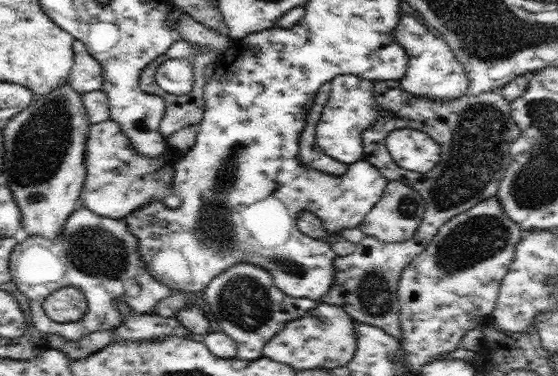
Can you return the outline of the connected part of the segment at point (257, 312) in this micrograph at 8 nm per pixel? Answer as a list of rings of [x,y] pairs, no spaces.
[[[238,263],[212,281],[204,289],[207,314],[218,322],[218,329],[236,341],[238,359],[255,360],[263,355],[266,343],[278,334],[287,322],[300,319],[318,305],[304,297],[290,297],[274,285],[274,279],[262,267]]]

